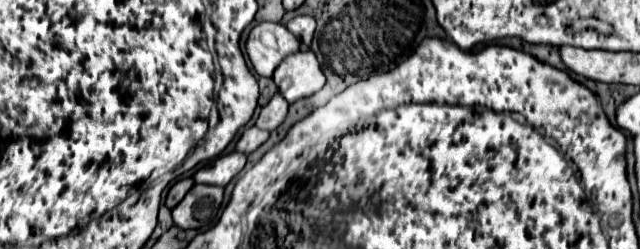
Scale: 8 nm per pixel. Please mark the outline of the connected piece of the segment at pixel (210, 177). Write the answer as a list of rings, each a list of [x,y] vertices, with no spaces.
[[[234,151],[230,155],[218,157],[208,169],[200,169],[194,173],[196,183],[210,183],[218,187],[226,187],[246,165],[246,155]]]

